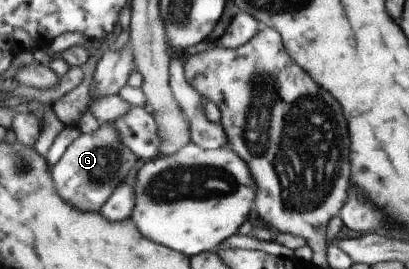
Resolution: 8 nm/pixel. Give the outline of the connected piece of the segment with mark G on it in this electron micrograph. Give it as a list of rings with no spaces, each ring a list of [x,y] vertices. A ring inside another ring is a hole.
[[[99,122],[98,128],[92,133],[80,133],[78,138],[70,142],[60,160],[49,170],[50,178],[53,178],[54,190],[66,204],[76,206],[76,210],[82,212],[96,212],[136,162],[138,158],[120,142],[112,124]]]

